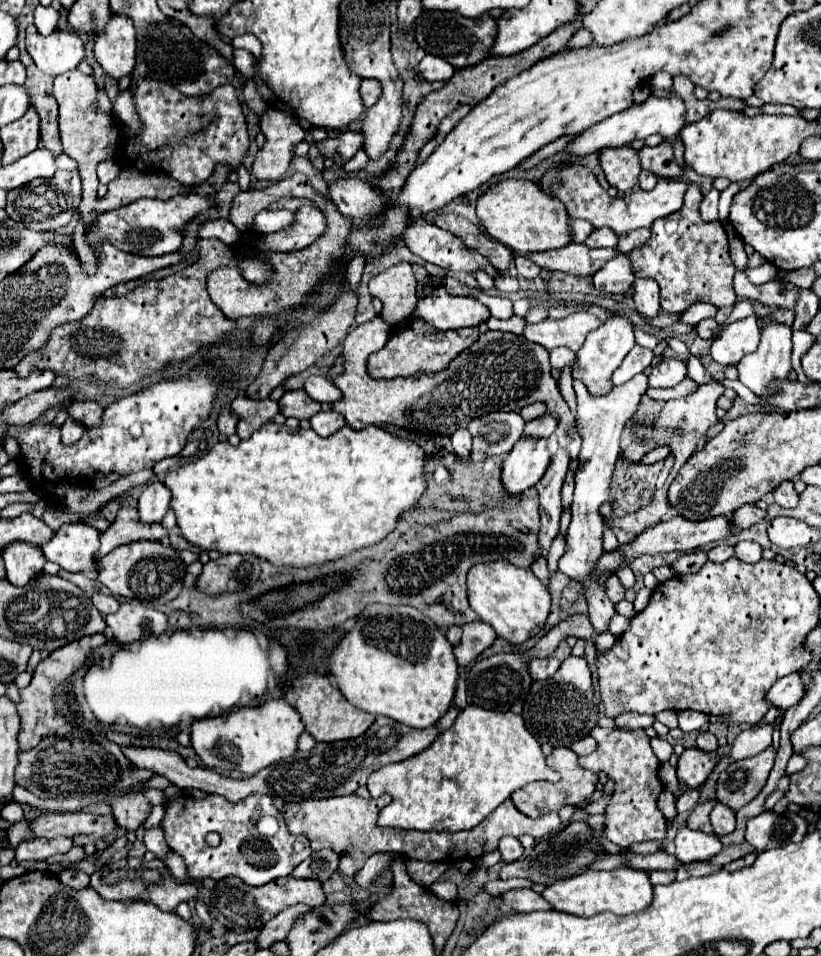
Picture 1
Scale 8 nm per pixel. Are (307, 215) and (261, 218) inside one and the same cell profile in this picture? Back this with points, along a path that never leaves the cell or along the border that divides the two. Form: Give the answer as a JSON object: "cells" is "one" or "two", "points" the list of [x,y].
{"cells":"two","points":[[263,235],[279,232],[280,230],[285,230],[286,228],[291,228],[294,225],[296,219],[296,211]]}

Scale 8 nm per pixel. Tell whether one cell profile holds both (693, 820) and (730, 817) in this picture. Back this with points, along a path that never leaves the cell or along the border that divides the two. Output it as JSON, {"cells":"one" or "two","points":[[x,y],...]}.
{"cells":"two","points":[[715,834],[714,829],[712,828],[712,823],[710,822],[709,815],[712,811],[712,808],[714,808],[714,804],[717,801]]}

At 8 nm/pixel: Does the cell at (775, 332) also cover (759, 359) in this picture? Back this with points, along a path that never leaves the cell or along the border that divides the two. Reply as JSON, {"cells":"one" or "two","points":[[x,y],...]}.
{"cells":"one","points":[[765,343]]}

